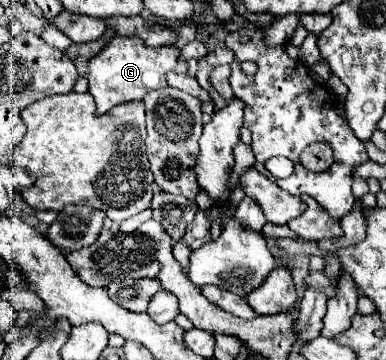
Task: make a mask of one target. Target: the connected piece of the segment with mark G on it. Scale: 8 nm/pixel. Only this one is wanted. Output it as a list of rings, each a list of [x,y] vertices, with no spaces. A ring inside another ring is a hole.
[[[113,37],[111,45],[91,59],[89,65],[89,93],[95,99],[97,115],[107,113],[115,105],[127,101],[141,101],[149,91],[163,89],[167,85],[165,73],[175,71],[179,59],[179,47],[149,47],[139,37]]]

